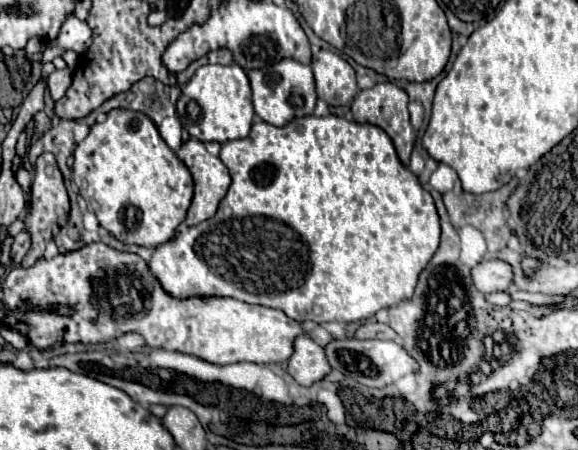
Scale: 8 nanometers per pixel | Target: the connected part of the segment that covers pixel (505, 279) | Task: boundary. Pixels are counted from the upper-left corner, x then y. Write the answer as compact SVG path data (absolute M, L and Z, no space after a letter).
M481 261L471 269L473 281L479 291L483 293L495 293L495 291L507 291L513 283L513 267L505 261Z

